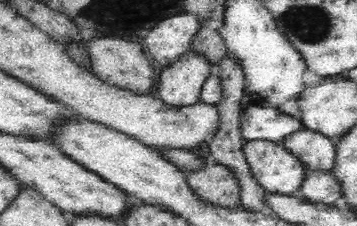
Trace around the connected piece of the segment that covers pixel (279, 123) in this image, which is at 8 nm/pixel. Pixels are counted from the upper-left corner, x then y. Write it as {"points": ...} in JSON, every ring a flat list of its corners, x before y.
{"points":[[252,104,239,112,239,127,242,138,247,143,255,140,281,143,288,135,305,129,298,116]]}

